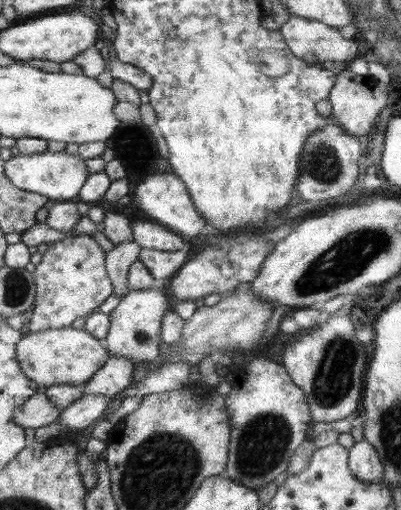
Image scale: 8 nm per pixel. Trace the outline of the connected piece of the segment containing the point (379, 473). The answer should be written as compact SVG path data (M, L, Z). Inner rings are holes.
M366 440L356 442L349 452L349 468L352 475L364 482L382 482L384 465L380 463L375 447Z

